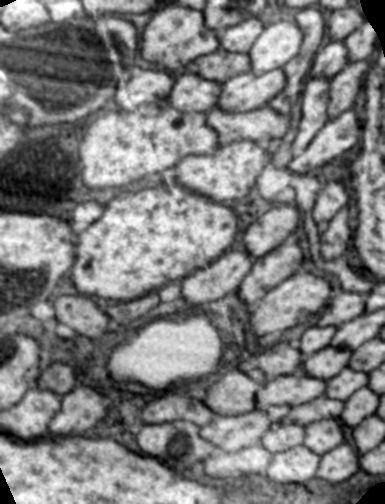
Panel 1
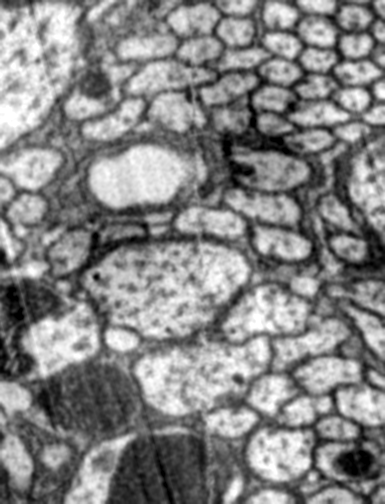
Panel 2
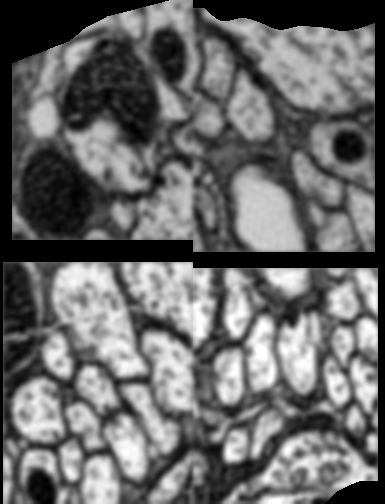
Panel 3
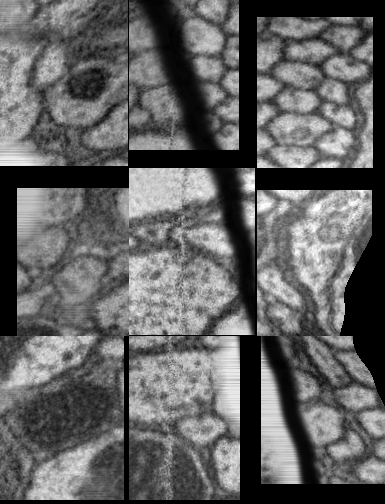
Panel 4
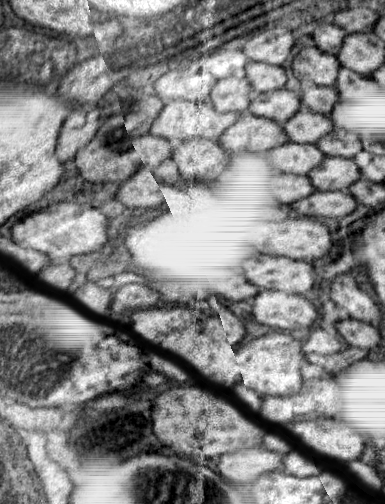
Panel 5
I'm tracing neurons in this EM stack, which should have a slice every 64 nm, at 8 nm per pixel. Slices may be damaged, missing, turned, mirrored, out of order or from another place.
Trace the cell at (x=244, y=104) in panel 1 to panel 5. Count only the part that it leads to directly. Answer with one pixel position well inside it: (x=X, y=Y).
(x=323, y=440)

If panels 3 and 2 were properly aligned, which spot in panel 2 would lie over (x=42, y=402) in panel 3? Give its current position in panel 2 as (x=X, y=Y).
(x=278, y=443)

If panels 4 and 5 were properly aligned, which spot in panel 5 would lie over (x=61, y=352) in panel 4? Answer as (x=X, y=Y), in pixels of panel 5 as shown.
(x=96, y=377)

